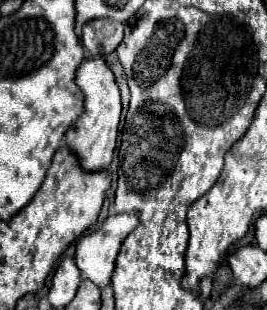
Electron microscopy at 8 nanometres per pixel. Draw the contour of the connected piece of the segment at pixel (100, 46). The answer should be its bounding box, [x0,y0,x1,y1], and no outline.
[81,19,123,55]

